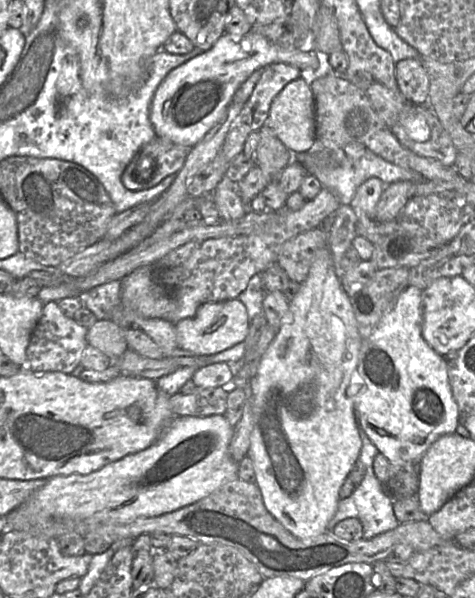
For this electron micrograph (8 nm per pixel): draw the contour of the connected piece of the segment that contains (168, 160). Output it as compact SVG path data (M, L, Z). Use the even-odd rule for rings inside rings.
M156 136L145 145L123 171L121 180L130 190L144 190L160 183L165 177L177 174L185 163L191 147L176 144Z

